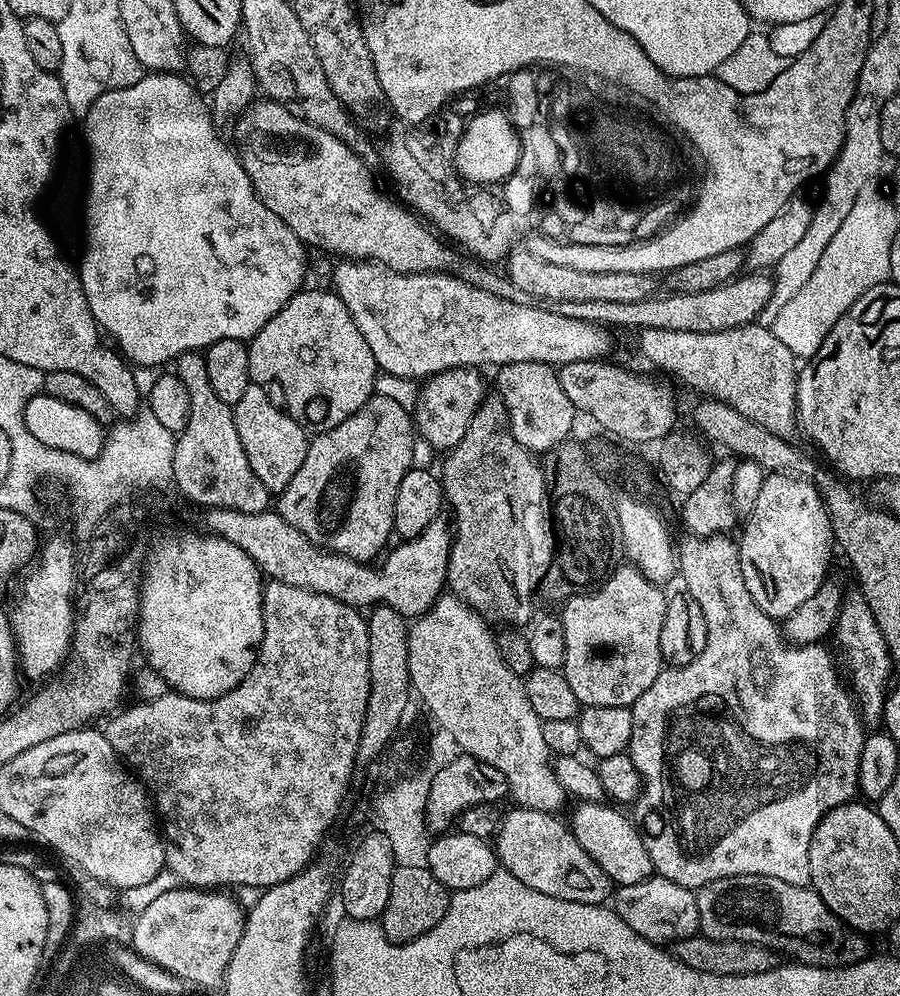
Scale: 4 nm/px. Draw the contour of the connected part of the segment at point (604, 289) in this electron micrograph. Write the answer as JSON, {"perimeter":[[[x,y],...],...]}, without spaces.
{"perimeter":[[[527,250],[509,251],[506,257],[506,275],[510,282],[525,297],[533,301],[538,299],[554,299],[555,301],[587,302],[638,302],[651,297],[656,292],[656,284],[651,275],[646,272],[630,274],[629,272],[607,272],[594,274],[586,270],[573,270],[570,266],[558,266],[554,262],[546,262],[546,258],[538,258],[538,254]]]}

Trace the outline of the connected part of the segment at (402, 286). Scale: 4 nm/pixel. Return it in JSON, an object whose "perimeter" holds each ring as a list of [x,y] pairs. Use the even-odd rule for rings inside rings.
{"perimeter":[[[344,258],[337,264],[340,265],[332,272],[332,280],[336,283],[334,291],[340,297],[340,301],[346,306],[346,310],[350,310],[358,330],[362,330],[362,338],[366,338],[366,346],[370,346],[370,350],[376,359],[376,367],[381,373],[405,378],[413,378],[412,376],[427,378],[437,376],[439,372],[445,372],[451,368],[471,368],[473,366],[481,366],[480,364],[492,364],[491,366],[499,366],[501,364],[551,364],[559,366],[570,362],[578,362],[579,360],[599,360],[607,357],[605,355],[612,348],[612,340],[607,336],[606,333],[608,332],[601,325],[546,313],[544,310],[534,308],[528,302],[494,298],[494,294],[486,294],[486,290],[478,290],[455,274],[442,272],[396,272],[393,268],[387,268],[385,264],[376,263],[375,260],[349,260]]]}

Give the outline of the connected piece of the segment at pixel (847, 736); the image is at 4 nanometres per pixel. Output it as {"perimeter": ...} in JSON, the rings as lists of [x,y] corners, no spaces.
{"perimeter":[[[727,535],[719,536],[701,536],[699,538],[685,539],[685,544],[678,548],[678,576],[684,579],[683,591],[694,598],[694,602],[698,602],[698,606],[702,606],[702,618],[706,618],[706,646],[694,658],[694,662],[690,662],[681,668],[665,667],[660,673],[660,677],[631,705],[634,714],[634,734],[632,741],[628,744],[628,752],[632,757],[634,766],[640,775],[640,783],[642,791],[636,803],[631,805],[630,819],[637,828],[643,833],[644,845],[650,854],[650,862],[652,863],[655,875],[666,878],[670,882],[678,882],[678,886],[699,890],[702,886],[706,886],[710,882],[714,882],[718,878],[730,878],[731,876],[765,876],[766,878],[778,878],[781,882],[790,882],[790,886],[805,887],[811,885],[810,870],[810,846],[812,835],[818,826],[820,819],[827,814],[832,808],[840,807],[848,801],[855,801],[858,796],[860,783],[858,782],[858,762],[862,758],[862,746],[866,735],[866,724],[862,719],[861,713],[858,711],[857,705],[854,703],[854,696],[851,691],[840,681],[840,672],[836,669],[836,660],[832,657],[832,652],[828,648],[823,648],[823,643],[801,644],[793,646],[784,639],[782,628],[775,620],[771,620],[768,615],[754,602],[754,598],[750,598],[750,590],[746,590],[746,580],[742,578],[740,573],[740,550],[735,543],[728,541]]]}

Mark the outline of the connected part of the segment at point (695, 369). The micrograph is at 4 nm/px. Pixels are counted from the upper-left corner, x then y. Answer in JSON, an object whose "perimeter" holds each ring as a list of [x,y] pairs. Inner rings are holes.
{"perimeter":[[[753,322],[730,330],[712,331],[710,334],[697,334],[694,331],[668,329],[639,329],[640,352],[654,366],[662,371],[677,376],[684,384],[689,384],[701,397],[726,402],[738,414],[758,422],[775,436],[792,438],[798,432],[796,414],[796,377],[798,375],[798,358],[790,353],[771,329]]]}

